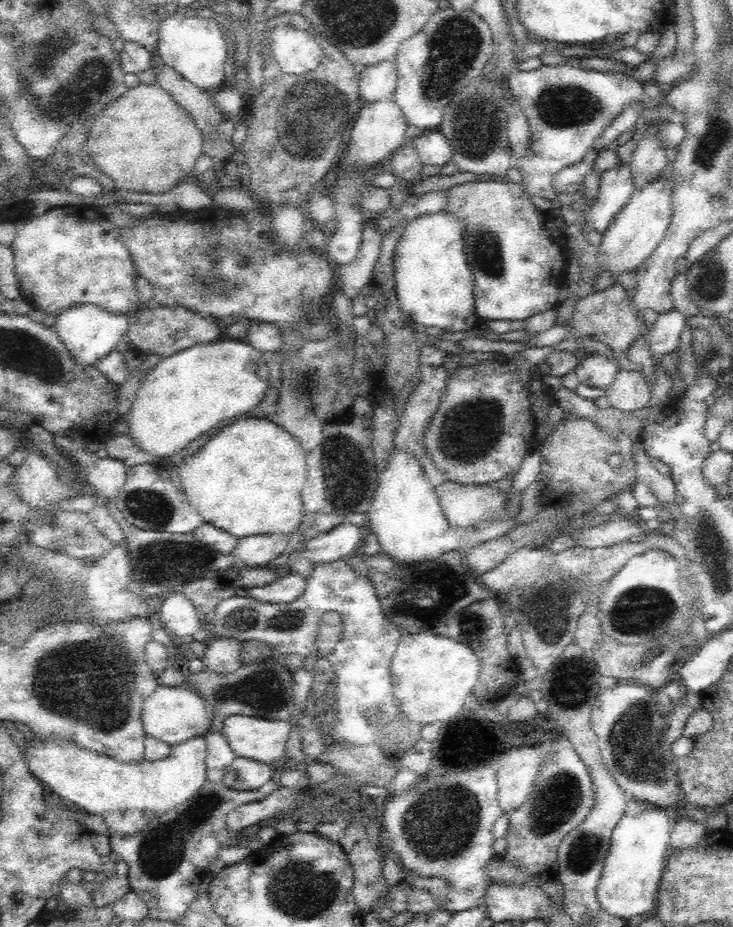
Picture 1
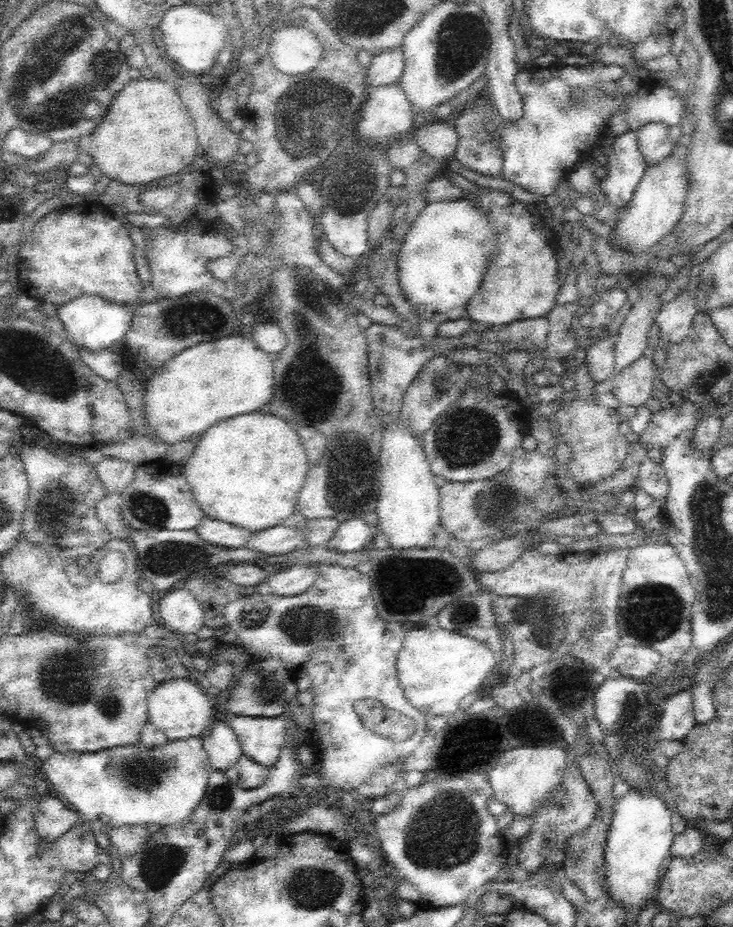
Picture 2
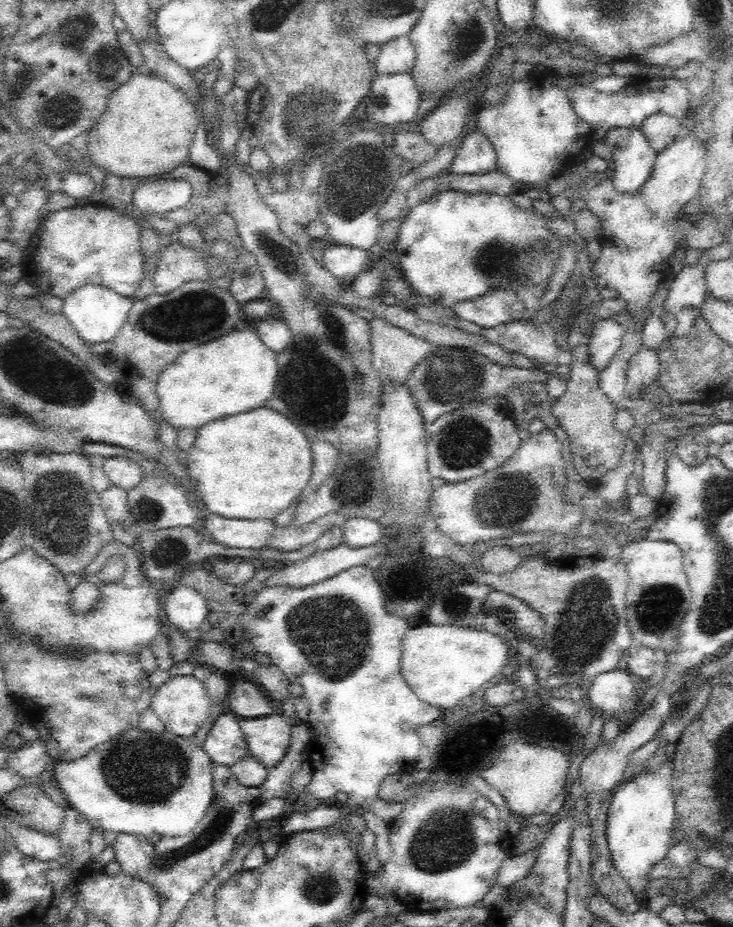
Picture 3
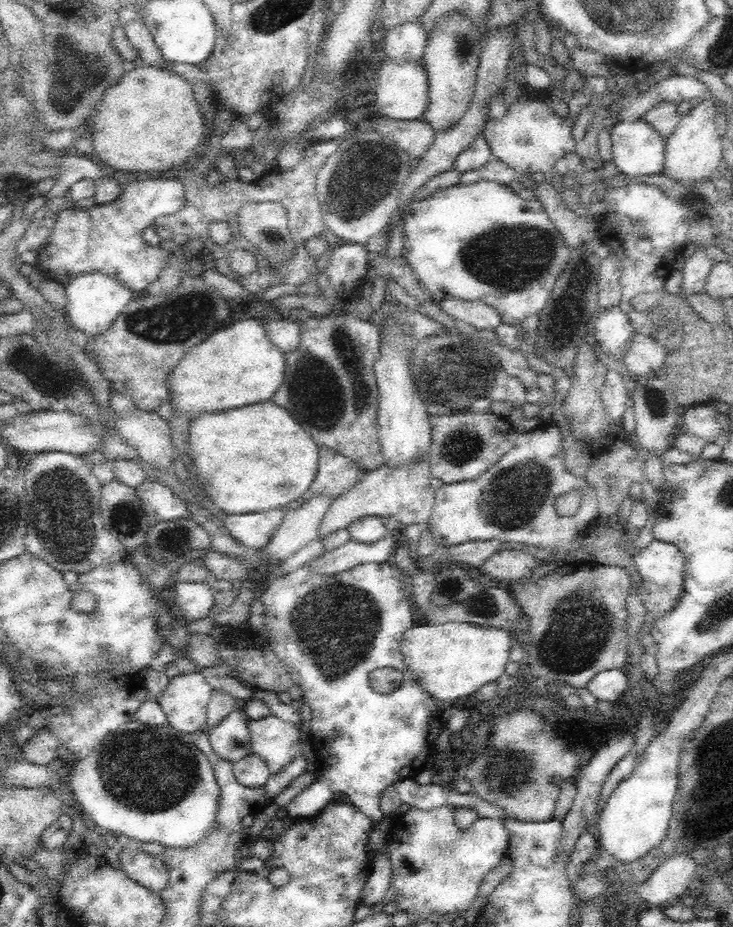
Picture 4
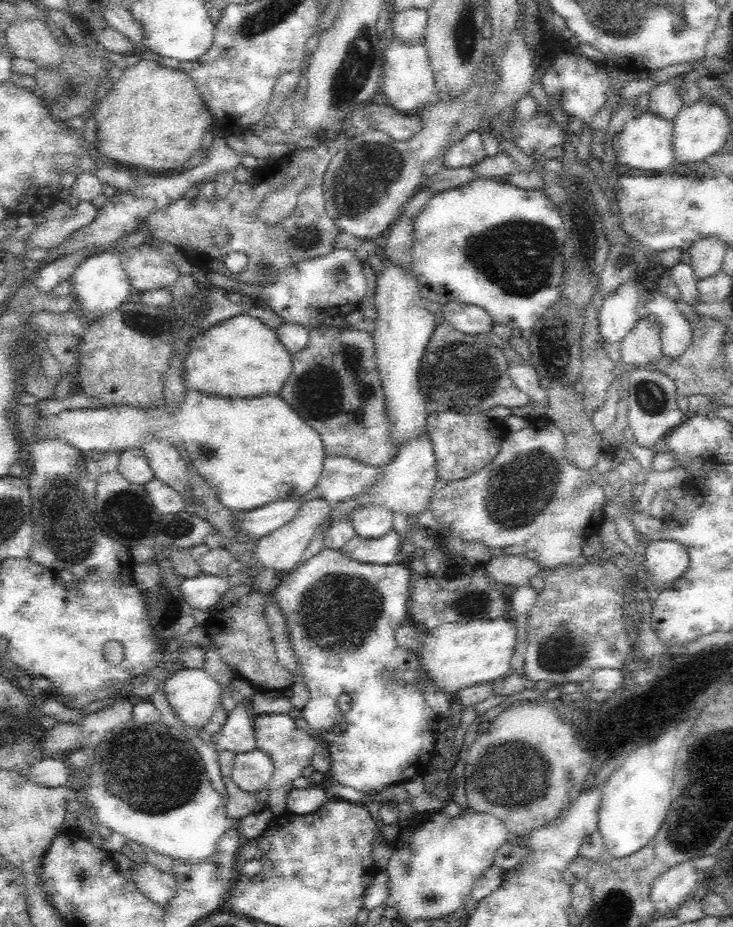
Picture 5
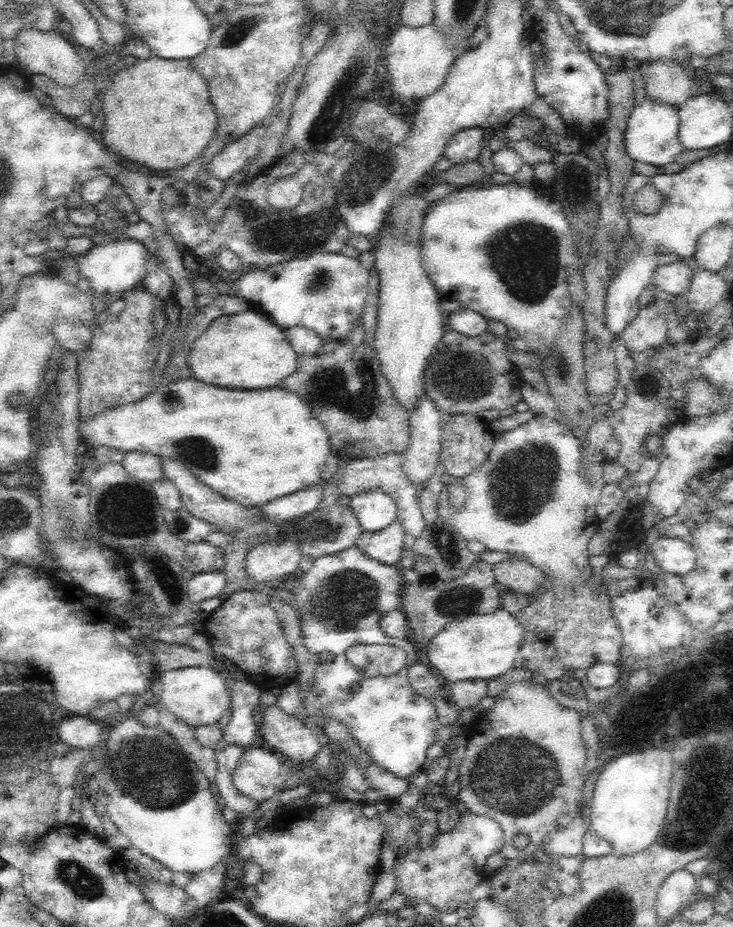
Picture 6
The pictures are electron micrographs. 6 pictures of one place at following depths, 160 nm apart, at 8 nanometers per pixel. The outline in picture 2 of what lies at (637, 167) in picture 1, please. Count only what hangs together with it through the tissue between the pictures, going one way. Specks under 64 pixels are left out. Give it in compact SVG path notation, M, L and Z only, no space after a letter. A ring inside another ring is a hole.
M651 122L641 126L636 131L638 137L638 149L644 156L647 165L651 165L672 155L675 143L668 139L668 129L664 123Z

